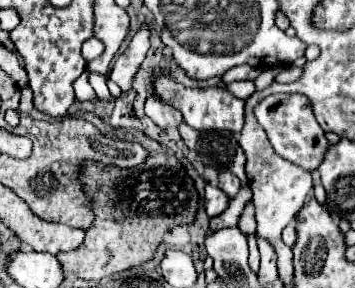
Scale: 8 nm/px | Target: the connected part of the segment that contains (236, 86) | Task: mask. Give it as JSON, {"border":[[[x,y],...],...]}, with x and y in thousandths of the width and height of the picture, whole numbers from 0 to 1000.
{"border":[[[662,281],[662,288],[634,295],[634,309],[639,309],[645,323],[656,323],[662,337],[673,337],[673,344],[690,344],[690,337],[701,337],[701,330],[718,323],[713,281]]]}

